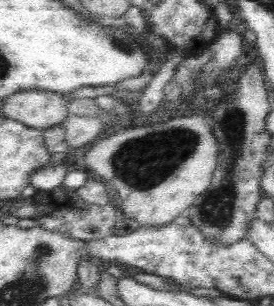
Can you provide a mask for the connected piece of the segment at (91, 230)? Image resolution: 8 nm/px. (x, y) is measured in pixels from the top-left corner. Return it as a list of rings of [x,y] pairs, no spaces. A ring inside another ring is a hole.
[[[61,186],[50,191],[36,191],[29,198],[31,205],[35,207],[35,222],[51,232],[60,232],[65,236],[72,236],[81,240],[97,240],[105,238],[112,233],[112,229],[121,227],[120,213],[113,204],[99,206],[85,202],[77,190]]]

